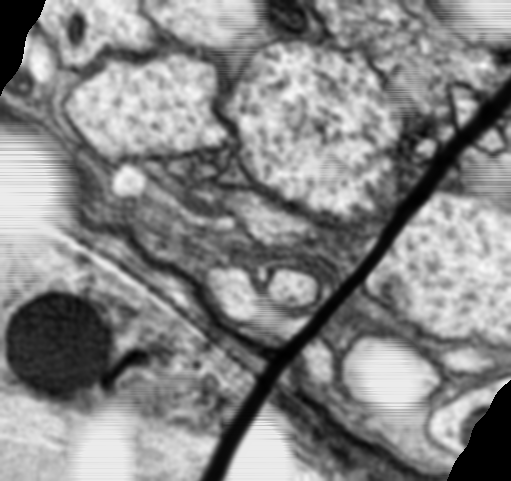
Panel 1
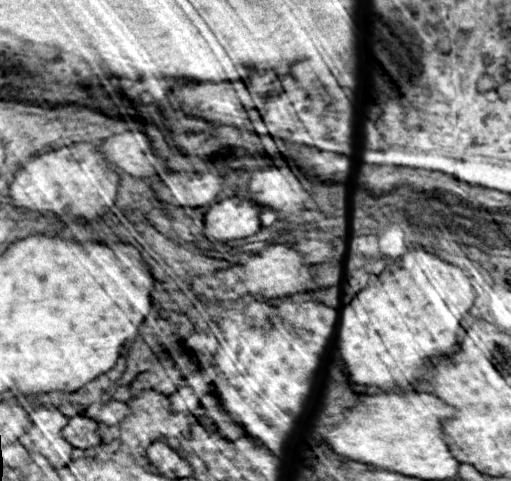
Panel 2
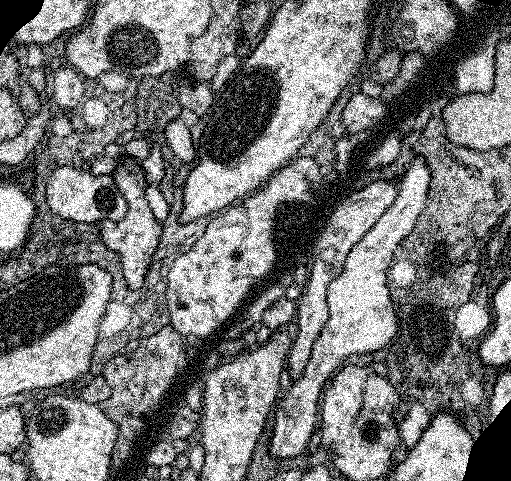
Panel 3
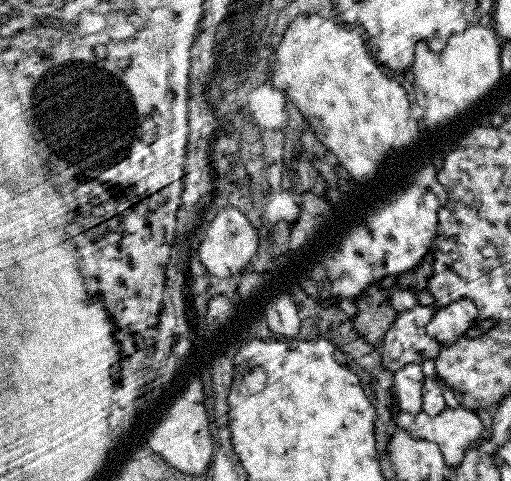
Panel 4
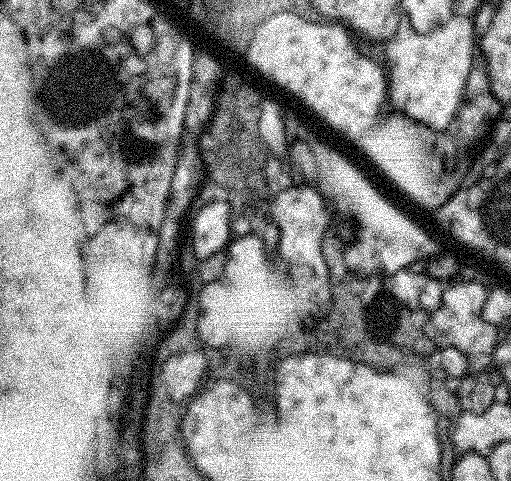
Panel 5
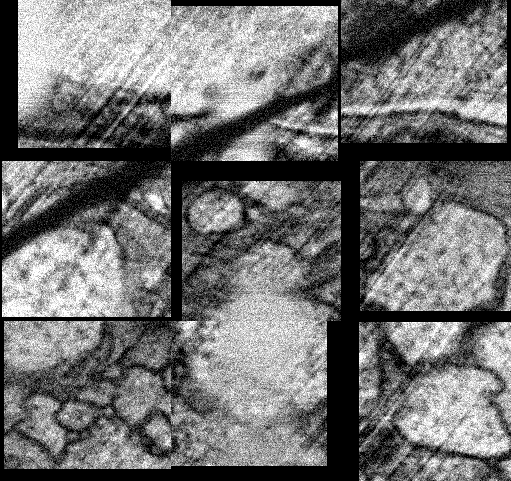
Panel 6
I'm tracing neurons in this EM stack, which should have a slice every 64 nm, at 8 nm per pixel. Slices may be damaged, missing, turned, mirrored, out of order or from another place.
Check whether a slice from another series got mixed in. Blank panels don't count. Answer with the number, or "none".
3

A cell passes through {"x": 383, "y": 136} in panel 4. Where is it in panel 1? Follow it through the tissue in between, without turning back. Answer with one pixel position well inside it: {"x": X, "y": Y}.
{"x": 164, "y": 107}

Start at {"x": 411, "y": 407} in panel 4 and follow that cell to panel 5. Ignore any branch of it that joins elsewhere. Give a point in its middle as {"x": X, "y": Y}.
{"x": 453, "y": 361}

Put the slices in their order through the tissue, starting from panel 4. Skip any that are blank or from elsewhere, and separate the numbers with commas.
4, 1, 6, 2, 5

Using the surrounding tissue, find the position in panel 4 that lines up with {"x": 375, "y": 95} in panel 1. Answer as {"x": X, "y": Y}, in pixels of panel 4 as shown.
{"x": 413, "y": 226}

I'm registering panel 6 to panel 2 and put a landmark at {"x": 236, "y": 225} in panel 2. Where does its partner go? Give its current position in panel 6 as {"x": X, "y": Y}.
{"x": 220, "y": 219}

